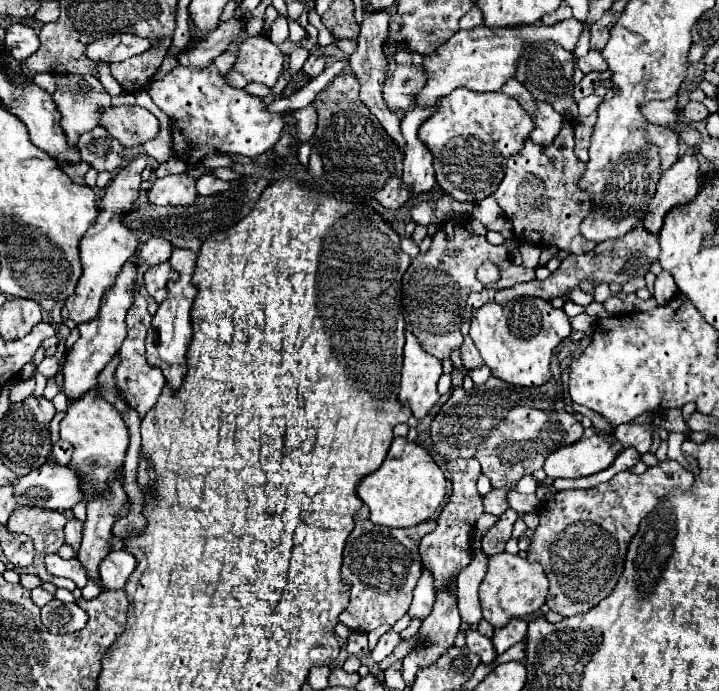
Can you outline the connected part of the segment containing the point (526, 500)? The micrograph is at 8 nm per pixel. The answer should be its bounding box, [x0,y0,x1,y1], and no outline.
[509,491,541,513]

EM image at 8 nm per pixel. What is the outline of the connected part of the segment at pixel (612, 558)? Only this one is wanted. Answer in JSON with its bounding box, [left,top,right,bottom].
[527,459,693,617]

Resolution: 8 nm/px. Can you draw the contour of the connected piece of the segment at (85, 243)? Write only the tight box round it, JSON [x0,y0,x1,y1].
[65,157,147,325]

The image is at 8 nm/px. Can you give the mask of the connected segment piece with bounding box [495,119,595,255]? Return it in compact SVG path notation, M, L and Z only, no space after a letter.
M565 119L557 139L549 147L541 147L531 139L519 155L509 157L505 179L495 191L495 199L503 215L513 223L513 233L519 241L533 241L539 245L557 245L563 251L581 255L595 245L579 233L579 225L589 213L589 195L577 191L577 179L585 173L585 163L573 153L573 123Z

